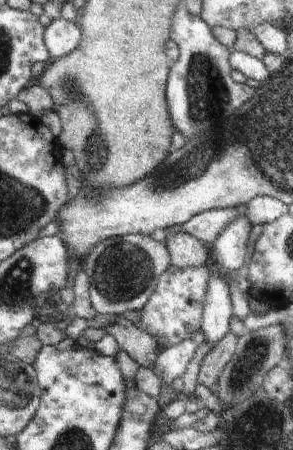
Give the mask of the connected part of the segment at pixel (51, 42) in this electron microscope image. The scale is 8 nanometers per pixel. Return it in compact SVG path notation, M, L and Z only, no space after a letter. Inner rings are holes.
M60 18L45 28L45 45L55 59L75 51L82 43L82 31L78 24Z

